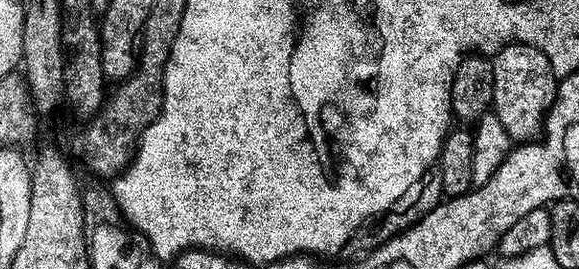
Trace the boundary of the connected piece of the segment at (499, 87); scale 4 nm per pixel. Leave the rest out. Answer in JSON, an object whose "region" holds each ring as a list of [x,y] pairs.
{"region":[[[510,42],[496,51],[491,61],[495,76],[492,113],[499,116],[499,124],[507,128],[514,143],[524,144],[536,139],[542,133],[546,114],[553,107],[559,81],[547,56],[525,42]]]}

